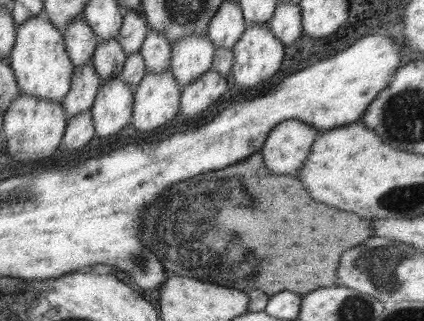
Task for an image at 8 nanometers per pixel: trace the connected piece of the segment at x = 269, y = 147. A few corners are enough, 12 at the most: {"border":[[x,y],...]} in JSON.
{"border":[[296,119],[277,123],[261,145],[265,169],[295,175],[320,132]]}

